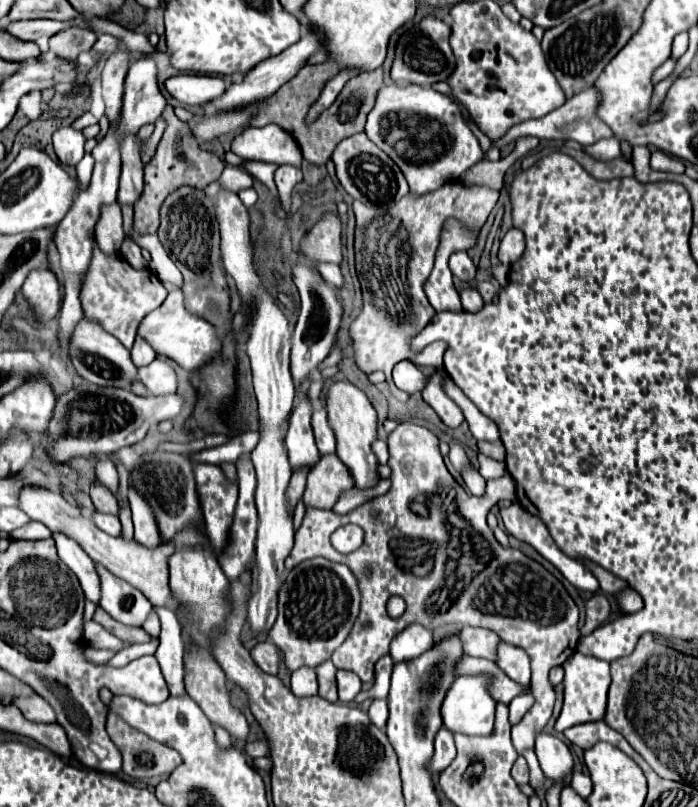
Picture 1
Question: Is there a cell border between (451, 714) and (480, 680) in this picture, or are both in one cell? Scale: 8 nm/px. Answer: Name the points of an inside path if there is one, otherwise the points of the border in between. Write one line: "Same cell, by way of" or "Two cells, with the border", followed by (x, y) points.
Same cell, by way of (468, 698)

